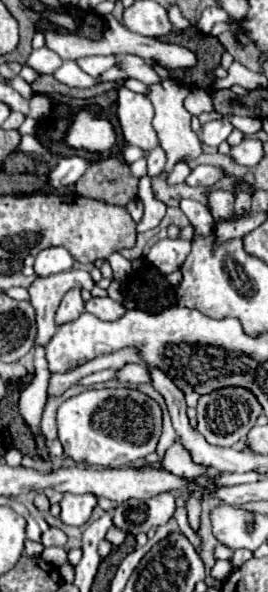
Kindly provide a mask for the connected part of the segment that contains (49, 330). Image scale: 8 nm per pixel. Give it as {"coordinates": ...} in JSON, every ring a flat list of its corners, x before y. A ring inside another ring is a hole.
{"coordinates":[[67,270,47,278,35,278,33,284,29,286,31,304,37,312,37,340,35,340,37,344,47,344,57,332,53,322,55,310,65,292,75,286,89,292,95,286,95,282,85,270]]}

